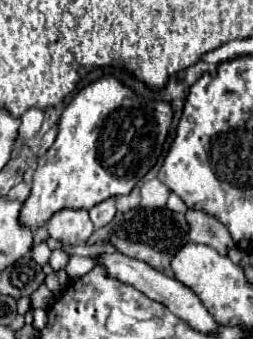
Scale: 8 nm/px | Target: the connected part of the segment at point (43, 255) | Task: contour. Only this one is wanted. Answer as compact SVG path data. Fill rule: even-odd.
M41 242L41 244L37 244L37 246L31 250L31 256L33 256L33 260L35 260L37 264L45 266L45 264L49 264L49 258L51 258L51 248L47 246L47 242Z

